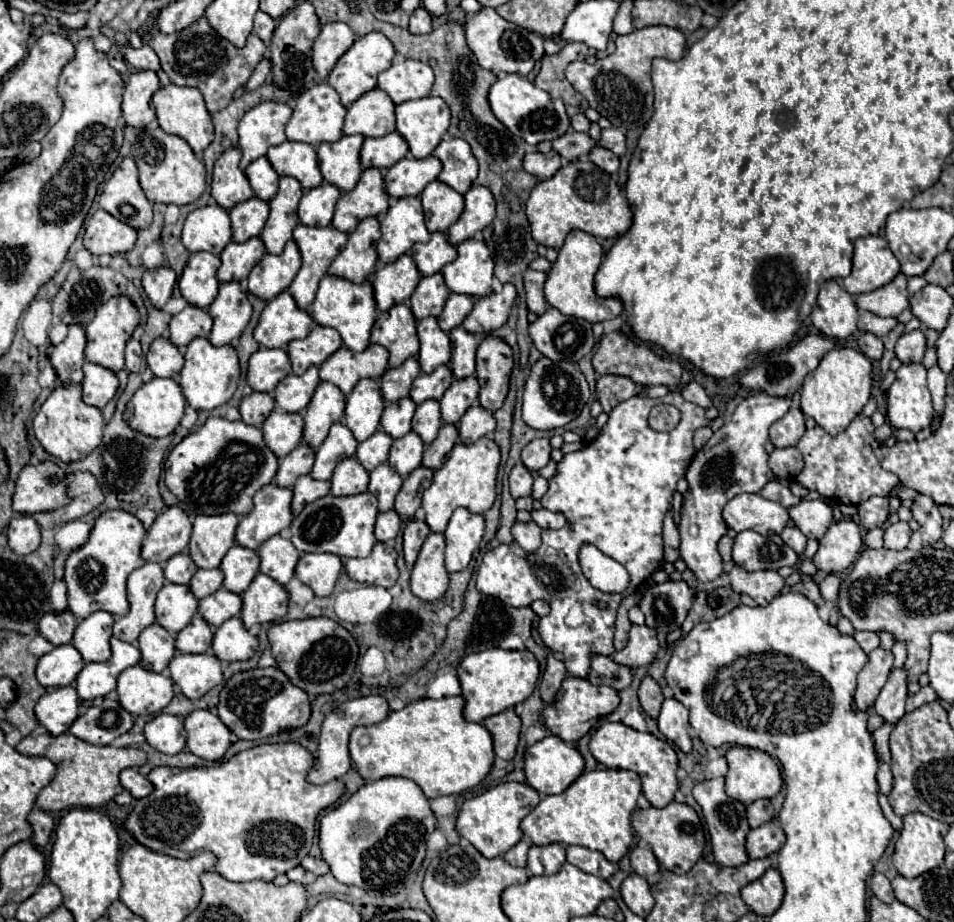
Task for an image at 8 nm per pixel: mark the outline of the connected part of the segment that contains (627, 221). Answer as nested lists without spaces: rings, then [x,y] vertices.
[[[571,161],[551,179],[537,183],[527,199],[527,219],[537,243],[561,249],[569,231],[583,229],[593,237],[619,237],[631,227],[631,209],[611,175],[591,161]]]

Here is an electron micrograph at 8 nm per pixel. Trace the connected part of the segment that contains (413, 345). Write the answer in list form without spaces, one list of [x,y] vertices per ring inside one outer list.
[[[399,303],[385,313],[379,313],[371,329],[371,343],[383,345],[389,351],[389,367],[399,367],[405,359],[419,353],[417,321],[409,305]]]

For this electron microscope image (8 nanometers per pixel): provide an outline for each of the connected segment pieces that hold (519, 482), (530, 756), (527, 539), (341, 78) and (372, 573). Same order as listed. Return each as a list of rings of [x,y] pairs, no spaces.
[[[517,463],[511,473],[509,473],[509,487],[511,487],[511,495],[513,499],[531,495],[531,487],[533,487],[533,477],[527,471],[527,467],[523,463]]]
[[[549,735],[535,745],[527,747],[525,753],[525,783],[539,791],[539,795],[557,795],[563,793],[581,773],[583,773],[585,761],[579,755],[579,751],[573,745],[567,745],[555,735]]]
[[[527,521],[527,523],[515,523],[511,529],[515,543],[521,545],[527,553],[533,553],[539,549],[541,545],[541,529],[535,521]]]
[[[369,33],[365,37],[359,37],[353,47],[349,51],[343,53],[343,57],[337,61],[337,65],[333,67],[327,83],[331,87],[335,87],[335,91],[339,93],[341,97],[341,103],[345,107],[351,107],[363,93],[375,89],[377,85],[377,75],[385,69],[391,67],[391,59],[395,55],[395,49],[393,49],[393,43],[383,35],[383,33]]]
[[[375,543],[371,555],[363,559],[347,559],[345,561],[345,573],[349,579],[367,583],[367,585],[379,585],[389,589],[397,577],[397,553],[391,545]]]

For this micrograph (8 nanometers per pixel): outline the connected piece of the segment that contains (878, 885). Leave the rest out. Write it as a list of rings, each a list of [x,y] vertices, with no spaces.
[[[875,873],[875,875],[871,877],[871,881],[869,881],[869,887],[871,887],[871,891],[875,893],[875,897],[881,899],[883,903],[893,903],[893,901],[895,901],[891,883],[889,883],[889,879],[887,879],[883,873]]]

